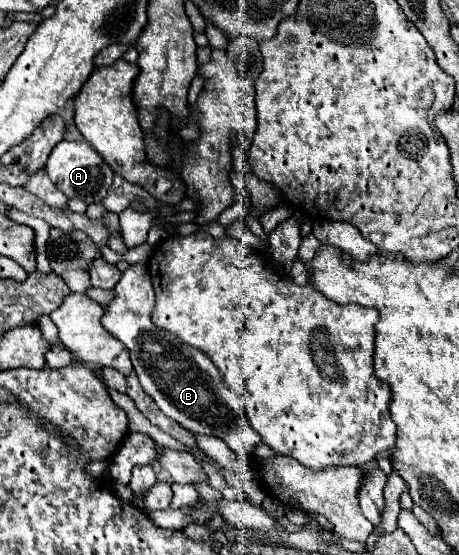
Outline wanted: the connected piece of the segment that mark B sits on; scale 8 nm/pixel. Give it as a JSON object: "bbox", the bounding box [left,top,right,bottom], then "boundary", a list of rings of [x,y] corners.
{"bbox":[102,263,262,461],"boundary":[[[134,263],[114,287],[116,297],[106,305],[102,325],[108,333],[116,335],[130,351],[130,359],[144,391],[156,401],[156,405],[184,429],[194,435],[220,437],[240,461],[254,457],[254,449],[262,443],[258,433],[248,425],[244,417],[244,401],[228,389],[220,377],[220,371],[208,355],[188,343],[182,343],[174,333],[158,329],[150,315],[154,309],[154,289],[146,265]]]}

